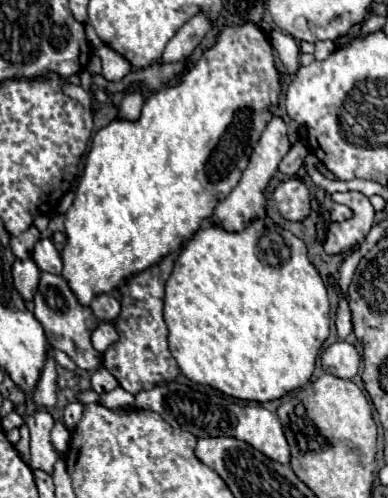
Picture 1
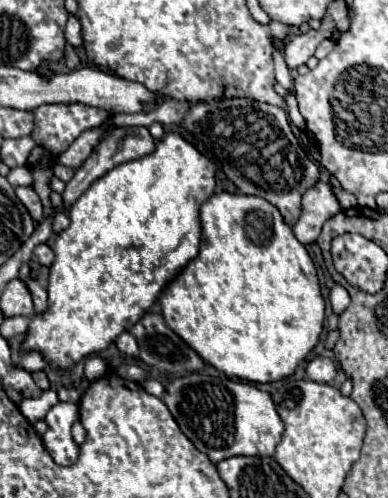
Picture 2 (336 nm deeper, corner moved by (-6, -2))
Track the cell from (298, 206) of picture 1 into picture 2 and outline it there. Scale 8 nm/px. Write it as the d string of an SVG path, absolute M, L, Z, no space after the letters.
M318 181L302 197L302 217L294 225L296 239L304 245L316 241L322 231L322 225L340 211L342 211L342 207L332 191L332 185Z

